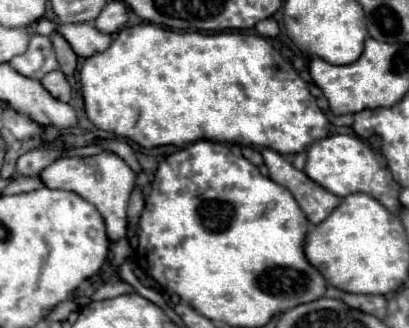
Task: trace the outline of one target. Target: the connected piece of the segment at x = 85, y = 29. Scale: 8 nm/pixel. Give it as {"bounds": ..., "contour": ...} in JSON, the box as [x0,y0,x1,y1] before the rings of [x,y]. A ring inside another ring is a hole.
{"bounds":[58,22,112,58],"contour":[[[90,22],[82,24],[58,24],[58,32],[66,38],[66,42],[72,46],[76,56],[90,58],[102,50],[106,50],[112,42],[108,34],[102,34],[94,28]]]}

